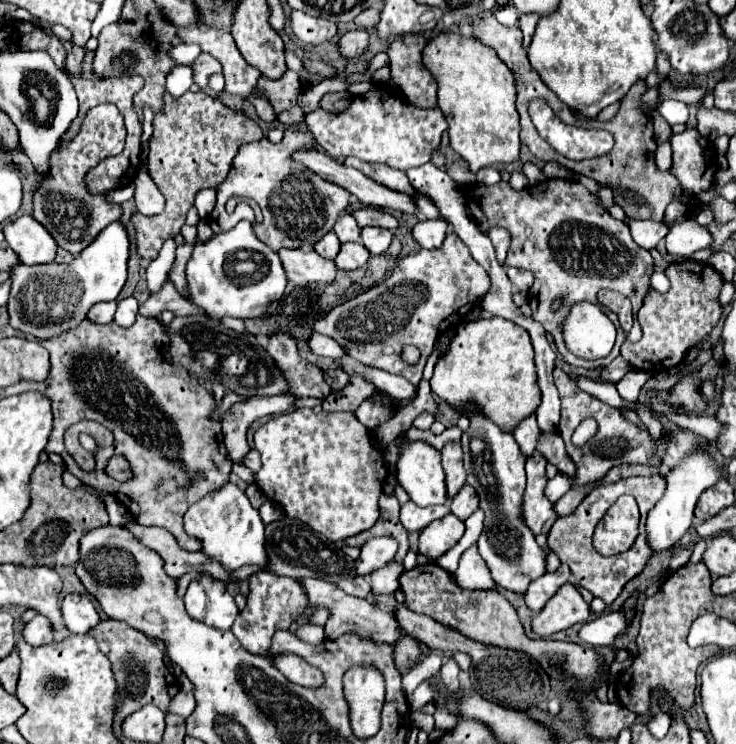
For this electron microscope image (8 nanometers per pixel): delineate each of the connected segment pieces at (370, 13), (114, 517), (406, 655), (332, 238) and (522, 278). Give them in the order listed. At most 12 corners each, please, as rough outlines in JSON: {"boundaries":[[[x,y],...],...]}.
{"boundaries":[[[366,8],[354,18],[360,28],[376,28],[380,10]],[[102,492],[110,524],[122,526],[126,508],[108,492]],[[406,636],[394,646],[394,660],[400,672],[420,662],[418,640]],[[328,232],[314,250],[324,258],[336,258],[340,242]],[[506,268],[512,284],[526,292],[534,278],[530,272],[518,268]]]}

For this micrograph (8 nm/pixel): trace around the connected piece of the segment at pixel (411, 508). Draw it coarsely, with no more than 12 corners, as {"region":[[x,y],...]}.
{"region":[[414,502],[400,508],[408,532],[422,532],[430,522],[450,514],[446,504],[420,508]]}

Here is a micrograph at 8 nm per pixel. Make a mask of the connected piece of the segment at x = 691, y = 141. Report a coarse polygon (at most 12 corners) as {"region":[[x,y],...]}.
{"region":[[696,128],[670,138],[672,168],[684,190],[700,194],[714,180],[710,140]]}

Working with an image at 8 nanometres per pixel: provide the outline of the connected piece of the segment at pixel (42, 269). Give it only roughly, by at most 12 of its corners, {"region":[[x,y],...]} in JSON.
{"region":[[106,226],[70,264],[12,268],[10,326],[48,340],[126,282]]}

